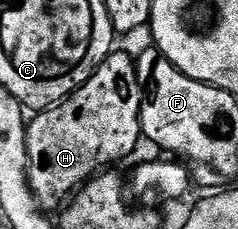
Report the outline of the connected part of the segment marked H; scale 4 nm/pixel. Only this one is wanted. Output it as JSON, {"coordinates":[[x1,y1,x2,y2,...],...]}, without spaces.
{"coordinates":[[111,52,109,57,105,57,97,71,71,97,66,98,61,105,51,105,49,109,41,110,35,116,38,118,35,121,33,118,26,126,30,186,34,198,43,210,57,210,91,177,103,172,107,167,114,167,117,161,124,160,137,147,138,141,143,140,140,111,144,92,142,83,138,80,138,67,133,56,118,52]]}

